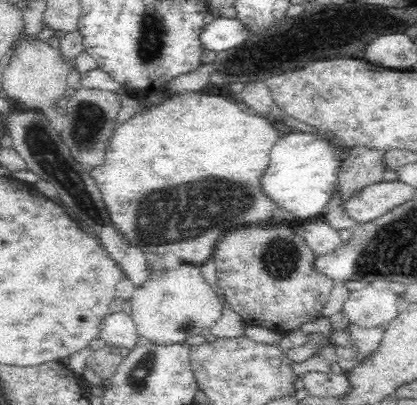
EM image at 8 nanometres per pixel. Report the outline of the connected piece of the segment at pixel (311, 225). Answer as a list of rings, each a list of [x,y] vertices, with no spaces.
[[[325,218],[305,220],[305,226],[301,228],[307,245],[319,255],[333,252],[343,242],[341,232],[335,230]]]

